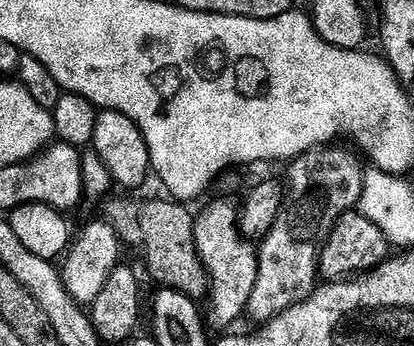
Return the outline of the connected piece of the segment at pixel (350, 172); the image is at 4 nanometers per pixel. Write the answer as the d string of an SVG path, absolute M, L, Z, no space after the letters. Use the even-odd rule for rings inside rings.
M344 145L313 147L311 151L297 155L287 164L288 179L286 178L284 203L273 227L258 247L258 281L254 281L254 293L250 297L246 312L247 318L252 318L256 325L267 325L282 312L312 296L312 292L318 286L320 252L324 249L324 242L328 240L334 225L343 215L359 208L360 198L364 192L366 167L360 164L361 156L355 150L347 151L340 146Z

